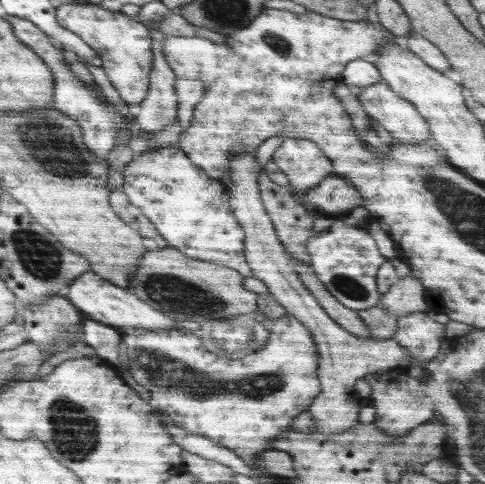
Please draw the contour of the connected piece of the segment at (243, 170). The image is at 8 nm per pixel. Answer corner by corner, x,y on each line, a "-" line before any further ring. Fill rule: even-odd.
240,152
238,155
232,157
229,162
230,176
234,184
232,187
228,188
230,195
229,205
231,210
234,211
234,216
238,219
238,222
244,229
245,259
252,270
253,277
262,280
262,282
266,284
270,291
270,295
274,297
278,304
283,306
287,315
294,316
298,322
302,322
302,324
308,328
308,332
310,332
310,336
312,336
312,340
314,340
314,344
316,344
317,347
317,353
319,354
317,372
319,383
321,384
320,394
318,394
318,396
313,400
313,403
309,406
309,415
313,420
313,424
317,426
316,433
338,435
340,432
346,432
349,427
352,427
359,422
362,396
355,392
355,384
357,381
366,376
366,374
384,372
396,368
405,369
405,367
408,366
408,363
410,363
411,356
404,347
398,346
396,340
362,340
362,338
357,338
354,334
340,328
338,323
334,322
332,318
329,318
326,315
326,312
324,312
320,304
318,304
316,297
304,286
298,273
295,271
295,264
292,262
292,259
277,237
275,226
264,208
259,193
258,177
264,166
256,163
254,155
255,152

